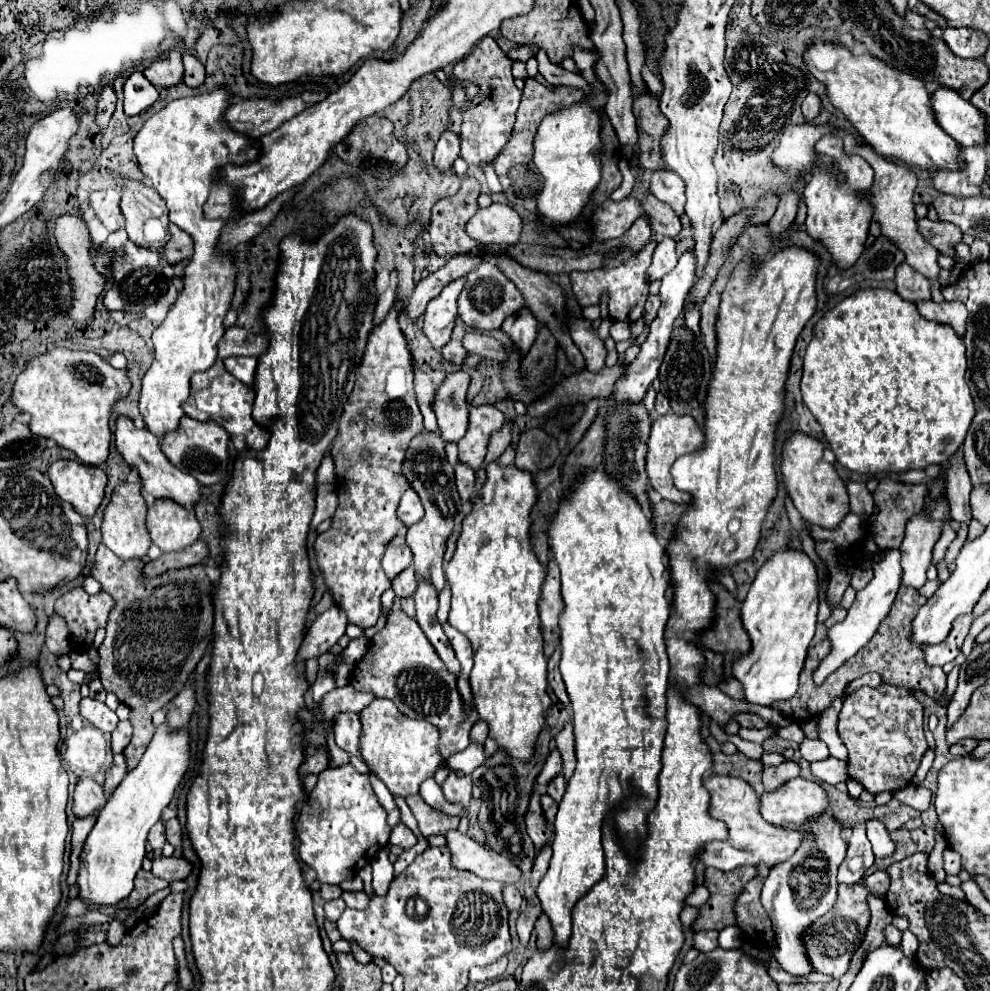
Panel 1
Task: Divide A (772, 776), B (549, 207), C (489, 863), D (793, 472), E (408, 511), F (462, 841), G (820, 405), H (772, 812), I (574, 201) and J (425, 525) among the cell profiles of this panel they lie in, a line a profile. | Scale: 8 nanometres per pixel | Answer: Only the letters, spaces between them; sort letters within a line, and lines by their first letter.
A
B I
C F
D
E
G
H
J

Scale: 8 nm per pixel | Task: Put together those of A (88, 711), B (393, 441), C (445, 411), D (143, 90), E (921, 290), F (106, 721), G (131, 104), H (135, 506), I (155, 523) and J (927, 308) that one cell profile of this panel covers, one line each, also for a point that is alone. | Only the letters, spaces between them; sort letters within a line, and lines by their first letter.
A F
B
C
D G
E
H
I
J

